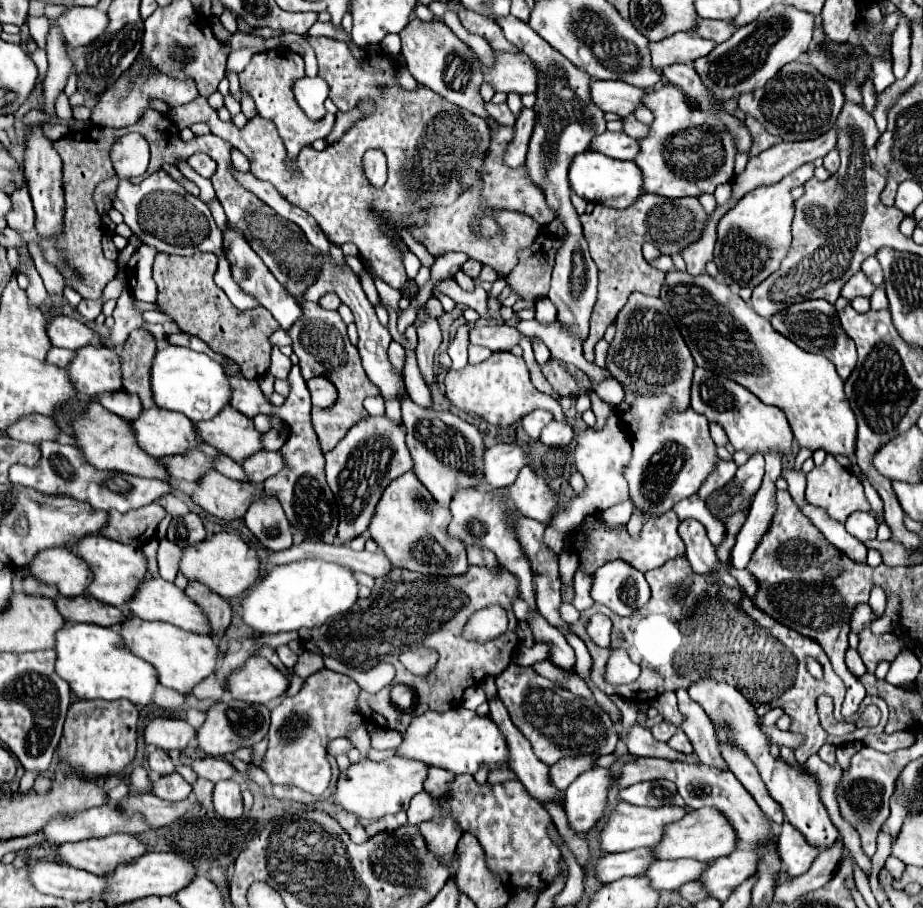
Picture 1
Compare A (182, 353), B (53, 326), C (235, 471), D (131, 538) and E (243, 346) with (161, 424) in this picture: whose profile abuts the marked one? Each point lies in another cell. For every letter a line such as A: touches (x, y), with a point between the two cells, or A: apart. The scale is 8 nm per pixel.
A: touches (177, 412)
B: apart
C: apart
D: apart
E: apart

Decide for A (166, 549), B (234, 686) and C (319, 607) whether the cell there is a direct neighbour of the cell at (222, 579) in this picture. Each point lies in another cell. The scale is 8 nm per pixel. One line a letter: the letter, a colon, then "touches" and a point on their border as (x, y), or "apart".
A: touches (179, 561)
B: apart
C: touches (246, 590)

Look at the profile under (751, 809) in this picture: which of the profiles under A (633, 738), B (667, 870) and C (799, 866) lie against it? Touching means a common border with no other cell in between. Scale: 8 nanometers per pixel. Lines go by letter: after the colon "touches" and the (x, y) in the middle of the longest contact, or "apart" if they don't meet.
A: touches (666, 759)
B: apart
C: touches (776, 836)

